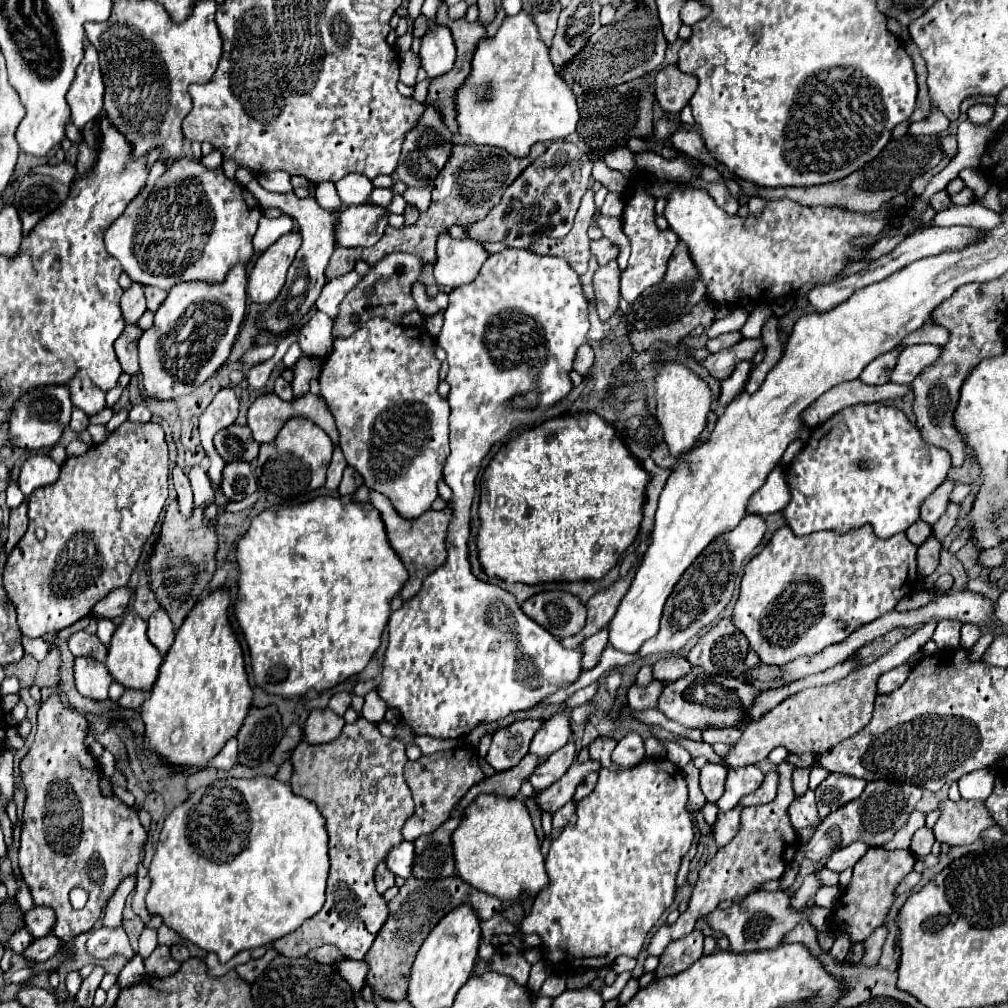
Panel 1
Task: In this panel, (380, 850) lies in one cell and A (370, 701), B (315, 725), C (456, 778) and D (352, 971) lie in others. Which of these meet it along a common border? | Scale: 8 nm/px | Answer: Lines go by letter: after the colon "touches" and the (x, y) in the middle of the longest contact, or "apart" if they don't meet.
A: touches (367, 719)
B: touches (326, 742)
C: touches (412, 799)
D: touches (352, 959)

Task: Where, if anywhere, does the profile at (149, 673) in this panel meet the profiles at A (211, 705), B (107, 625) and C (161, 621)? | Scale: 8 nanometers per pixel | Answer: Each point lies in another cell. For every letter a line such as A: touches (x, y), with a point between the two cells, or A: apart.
A: touches (157, 674)
B: touches (112, 634)
C: touches (151, 642)

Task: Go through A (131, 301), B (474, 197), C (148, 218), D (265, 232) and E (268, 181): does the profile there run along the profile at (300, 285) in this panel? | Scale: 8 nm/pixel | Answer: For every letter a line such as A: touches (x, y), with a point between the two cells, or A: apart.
A: apart
B: touches (327, 263)
C: touches (253, 196)
D: touches (292, 218)
E: touches (271, 190)

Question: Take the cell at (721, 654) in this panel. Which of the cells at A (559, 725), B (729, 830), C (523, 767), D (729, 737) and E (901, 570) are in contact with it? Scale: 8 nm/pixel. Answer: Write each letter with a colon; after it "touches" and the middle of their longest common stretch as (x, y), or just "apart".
A: apart
B: apart
C: apart
D: apart
E: touches (741, 632)

